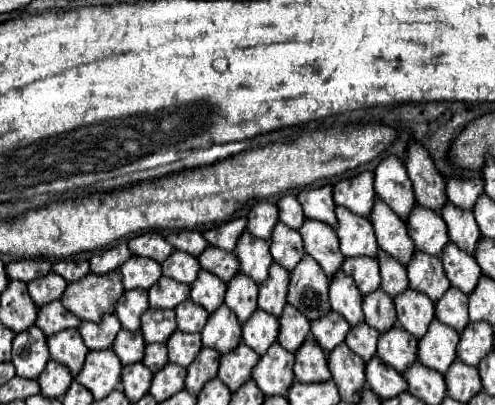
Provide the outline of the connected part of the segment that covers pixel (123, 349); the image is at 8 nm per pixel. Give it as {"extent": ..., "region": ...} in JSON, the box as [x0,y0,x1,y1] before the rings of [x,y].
{"extent":[112,330,146,366],"region":[[[124,330],[118,332],[118,336],[114,340],[114,346],[112,346],[112,350],[120,358],[122,366],[142,362],[144,348],[146,348],[146,342],[144,342],[140,332],[124,332]]]}

